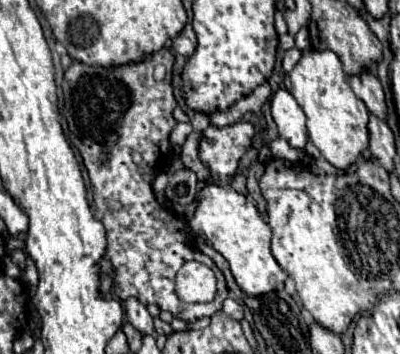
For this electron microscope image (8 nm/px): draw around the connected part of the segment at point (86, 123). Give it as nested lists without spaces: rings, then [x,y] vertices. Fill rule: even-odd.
[[[167,48],[145,54],[139,62],[111,68],[89,66],[73,60],[73,64],[65,70],[61,84],[63,116],[69,124],[69,142],[79,150],[93,186],[93,202],[97,210],[93,214],[107,232],[105,258],[111,262],[115,272],[115,294],[121,300],[135,296],[145,306],[157,304],[161,310],[171,312],[179,320],[195,322],[221,310],[229,292],[225,278],[213,260],[187,242],[185,222],[161,208],[151,190],[153,178],[165,168],[169,132],[175,126],[171,112],[177,106],[171,76],[167,74],[163,80],[155,78],[155,68],[159,64],[165,68],[173,66],[173,54]],[[189,260],[197,260],[213,268],[217,276],[217,296],[213,302],[187,304],[177,298],[175,274]]]

